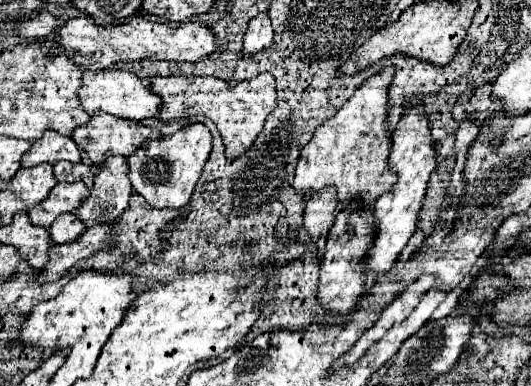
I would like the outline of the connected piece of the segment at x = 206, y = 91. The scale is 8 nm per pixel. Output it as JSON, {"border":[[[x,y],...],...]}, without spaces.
{"border":[[[262,72],[260,76],[256,76],[252,80],[238,82],[238,84],[228,84],[228,82],[224,82],[220,78],[212,78],[212,76],[154,78],[152,92],[162,98],[162,108],[160,108],[162,120],[190,118],[194,114],[208,116],[218,126],[224,146],[226,146],[226,156],[230,160],[238,158],[254,144],[254,138],[258,138],[258,134],[264,128],[266,116],[276,106],[276,82],[270,72]]]}

